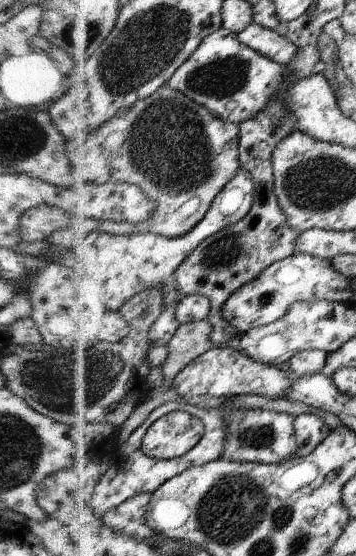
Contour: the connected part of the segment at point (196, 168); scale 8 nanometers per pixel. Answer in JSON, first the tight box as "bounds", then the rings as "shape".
{"bounds":[19,85,242,242],"shape":[[[165,85],[158,93],[139,100],[133,108],[119,113],[111,122],[95,130],[86,141],[66,141],[66,154],[79,178],[85,174],[90,183],[128,182],[141,186],[151,196],[151,200],[159,202],[155,216],[151,214],[151,220],[139,223],[103,221],[91,217],[75,219],[60,208],[41,205],[23,214],[19,221],[19,236],[23,242],[48,239],[55,231],[68,234],[113,233],[121,236],[152,233],[154,237],[162,235],[169,240],[185,237],[195,226],[201,224],[219,194],[239,176],[242,170],[241,132],[240,124],[227,122],[206,106],[196,103],[187,94]]]}

